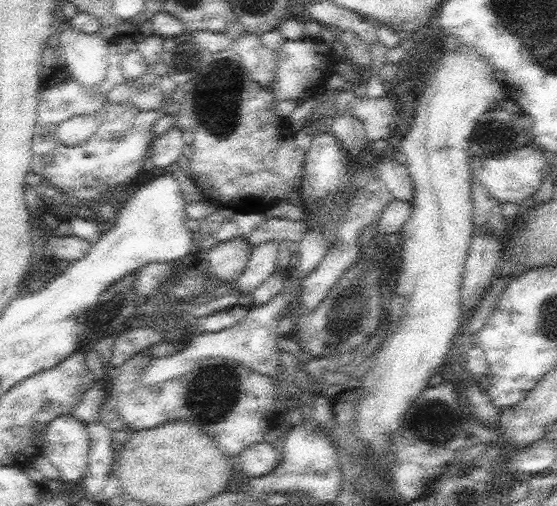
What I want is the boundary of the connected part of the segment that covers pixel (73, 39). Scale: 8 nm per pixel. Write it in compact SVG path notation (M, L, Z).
M70 20L56 28L61 60L70 69L72 76L84 89L94 89L102 84L107 73L107 47L111 39L97 33L81 33L73 29Z

